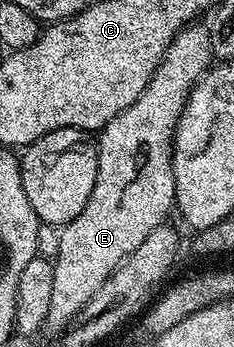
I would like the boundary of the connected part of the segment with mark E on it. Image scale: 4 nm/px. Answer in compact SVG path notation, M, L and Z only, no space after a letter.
M201 22L185 23L184 27L181 28L179 32L177 32L176 37L174 37L174 39L170 42L170 46L166 50L166 54L162 57L162 59L160 59L160 64L156 68L156 73L154 73L154 75L152 75L152 77L150 78L150 82L146 86L146 90L142 90L142 94L140 95L140 97L137 98L137 100L135 100L134 103L132 103L130 106L126 106L126 110L122 110L122 114L118 114L114 118L110 118L110 122L106 122L106 126L104 128L99 129L98 137L100 136L100 140L98 139L98 143L96 144L96 157L98 158L98 178L94 182L94 190L90 190L90 202L86 202L86 207L82 210L82 214L78 214L78 218L74 218L72 221L70 221L69 224L63 225L63 227L59 229L60 241L58 242L58 250L56 256L51 261L53 266L54 284L53 294L51 295L50 299L49 314L46 323L49 329L51 327L52 328L62 327L61 329L63 329L65 325L67 325L70 321L73 321L80 314L80 312L83 311L84 304L86 302L90 302L90 298L94 298L94 294L98 294L98 290L102 287L102 285L105 284L105 282L107 282L107 280L110 277L112 277L112 272L115 270L115 268L118 267L118 265L121 264L121 262L123 262L123 260L126 259L126 257L128 257L128 255L131 254L131 252L133 252L134 250L138 250L138 246L142 246L142 242L146 242L147 236L150 235L150 230L154 230L156 227L159 226L159 224L165 223L165 221L169 219L167 216L170 215L171 212L173 215L174 201L176 198L176 187L174 186L174 170L172 169L172 138L173 136L176 135L176 123L180 121L180 114L184 109L186 102L188 101L188 95L192 93L192 85L198 83L201 76L203 76L204 73L208 71L208 69L212 66L214 62L214 53L212 50L212 29L211 27L209 27L207 23L204 24L200 23Z

